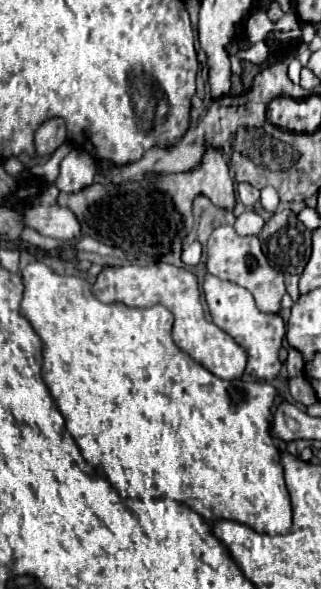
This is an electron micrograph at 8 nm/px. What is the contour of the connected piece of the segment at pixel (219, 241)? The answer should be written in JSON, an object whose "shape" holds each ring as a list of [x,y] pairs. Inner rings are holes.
{"shape":[[[222,225],[214,229],[214,233],[208,239],[208,273],[232,281],[236,285],[246,287],[254,299],[260,311],[264,313],[278,313],[280,311],[280,299],[286,293],[284,289],[284,277],[276,269],[272,269],[260,249],[258,237],[240,237],[232,225]]]}

